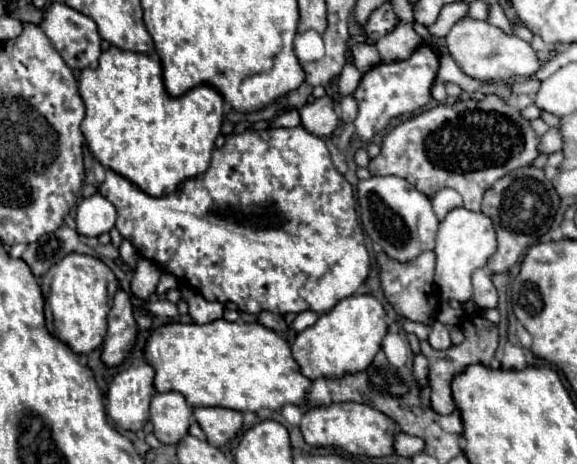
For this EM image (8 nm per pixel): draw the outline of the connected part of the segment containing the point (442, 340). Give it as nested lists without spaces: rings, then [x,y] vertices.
[[[433,321],[429,327],[429,343],[433,349],[447,349],[451,345],[449,327],[439,321]]]

